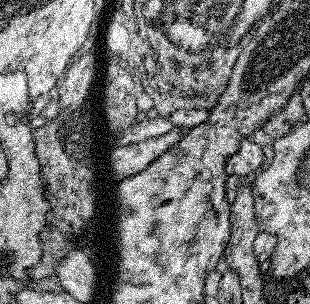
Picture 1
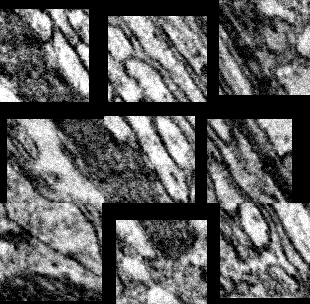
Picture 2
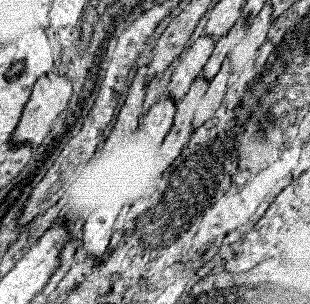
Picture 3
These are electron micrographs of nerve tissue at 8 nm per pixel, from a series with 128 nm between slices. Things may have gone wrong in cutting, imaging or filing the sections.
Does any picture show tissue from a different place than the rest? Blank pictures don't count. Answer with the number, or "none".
1

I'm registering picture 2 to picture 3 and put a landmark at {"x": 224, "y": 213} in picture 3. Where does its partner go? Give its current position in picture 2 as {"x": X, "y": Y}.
{"x": 129, "y": 226}

